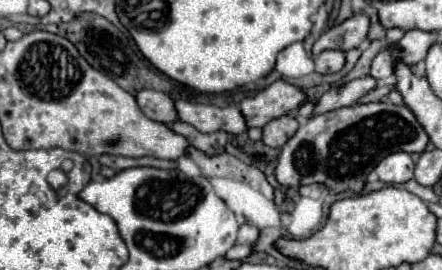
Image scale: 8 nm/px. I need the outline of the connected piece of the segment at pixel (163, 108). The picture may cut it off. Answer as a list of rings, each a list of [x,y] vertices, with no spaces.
[[[144,89],[136,93],[136,101],[140,105],[140,109],[144,111],[144,115],[148,115],[154,121],[160,123],[172,123],[178,119],[174,101],[160,91],[152,91],[152,89]]]

